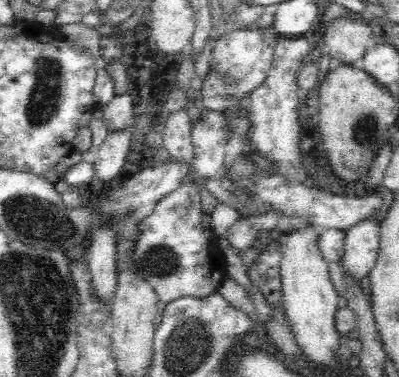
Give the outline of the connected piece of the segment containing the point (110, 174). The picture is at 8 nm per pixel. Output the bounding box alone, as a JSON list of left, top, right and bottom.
[94,129,131,182]

